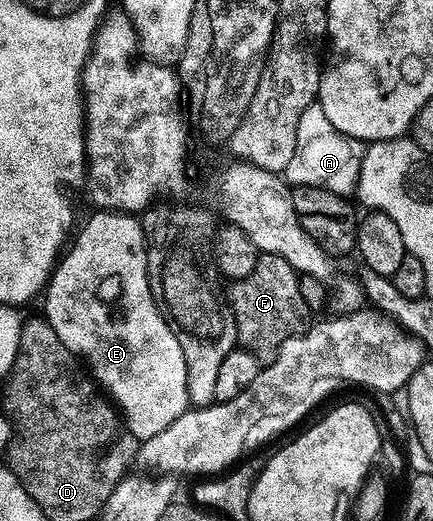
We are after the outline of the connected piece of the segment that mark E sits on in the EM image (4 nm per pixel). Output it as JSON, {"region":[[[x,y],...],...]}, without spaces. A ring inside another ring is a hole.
{"region":[[[95,211],[92,214],[92,217],[84,225],[82,222],[78,226],[73,237],[73,244],[60,256],[55,271],[52,273],[50,281],[47,282],[45,290],[47,302],[43,305],[44,311],[47,312],[44,313],[45,320],[53,327],[53,331],[57,331],[57,339],[61,339],[61,343],[65,347],[69,347],[69,351],[75,354],[89,370],[90,376],[110,394],[118,412],[125,418],[128,431],[135,436],[136,441],[142,443],[153,439],[153,435],[158,435],[160,431],[165,431],[165,427],[169,427],[169,423],[173,423],[173,419],[181,419],[181,415],[187,412],[189,408],[189,391],[185,383],[185,355],[181,355],[181,343],[177,343],[177,335],[173,335],[169,323],[163,318],[163,313],[157,307],[157,303],[153,299],[153,291],[149,287],[149,279],[147,278],[147,235],[143,231],[142,220],[129,213],[114,211]]]}

